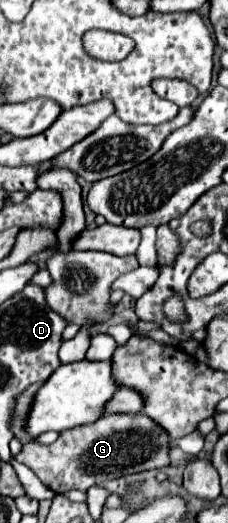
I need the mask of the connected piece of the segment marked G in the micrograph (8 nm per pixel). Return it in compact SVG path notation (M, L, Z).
M110 413L92 425L80 425L60 433L52 445L42 445L36 439L26 443L16 455L16 461L30 467L48 489L54 493L64 493L70 489L88 491L92 485L100 485L122 475L168 467L168 453L170 437L150 417L142 413Z

